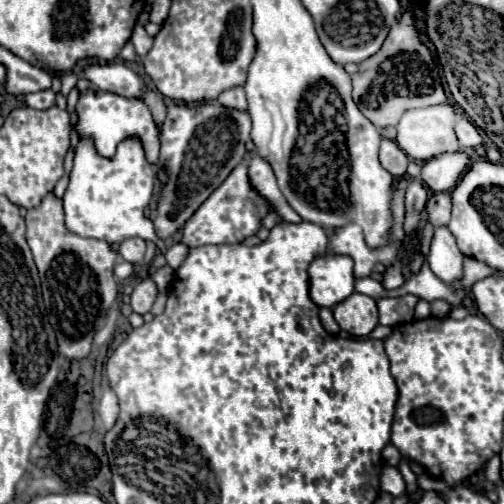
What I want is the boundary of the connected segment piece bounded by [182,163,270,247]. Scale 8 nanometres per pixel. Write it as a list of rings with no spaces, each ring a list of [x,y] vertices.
[[[240,163],[224,179],[224,183],[220,187],[216,187],[212,191],[212,195],[186,221],[182,241],[188,243],[188,247],[220,245],[220,243],[240,243],[248,235],[254,235],[260,229],[260,219],[266,213],[270,213],[270,207],[266,205],[266,201],[260,195],[256,195],[256,191],[252,191],[252,185],[248,183],[246,163]]]

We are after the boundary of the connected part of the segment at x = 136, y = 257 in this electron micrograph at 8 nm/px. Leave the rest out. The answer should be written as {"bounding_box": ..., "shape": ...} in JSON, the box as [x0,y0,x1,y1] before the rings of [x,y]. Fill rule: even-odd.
{"bounding_box":[120,237,146,265],"shape":[[[132,237],[132,239],[126,239],[124,243],[120,243],[120,255],[134,265],[142,263],[144,251],[146,251],[146,243],[140,237]]]}

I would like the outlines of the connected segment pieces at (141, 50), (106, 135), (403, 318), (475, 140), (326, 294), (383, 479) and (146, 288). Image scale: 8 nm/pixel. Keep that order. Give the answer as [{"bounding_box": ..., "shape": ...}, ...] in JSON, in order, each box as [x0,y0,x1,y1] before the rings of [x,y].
[{"bounding_box":[130,25,152,57],"shape":[[[136,25],[136,27],[134,27],[134,33],[132,33],[132,39],[130,39],[130,41],[134,43],[136,53],[138,53],[140,57],[144,57],[144,55],[150,51],[150,47],[152,47],[152,37],[144,31],[142,25]]]},{"bounding_box":[76,89,160,165],"shape":[[[90,89],[90,91],[80,95],[76,111],[78,111],[78,125],[76,125],[78,135],[92,137],[100,155],[112,157],[116,153],[116,145],[120,143],[120,139],[126,139],[128,135],[136,135],[144,143],[144,151],[146,151],[148,161],[152,165],[158,163],[158,151],[160,151],[158,129],[156,129],[156,123],[154,123],[144,101],[124,99],[124,97],[114,95],[114,93]]]},{"bounding_box":[378,295,418,327],"shape":[[[414,295],[378,299],[378,323],[390,325],[390,327],[400,325],[400,323],[408,323],[414,317],[416,301],[418,299]]]},{"bounding_box":[456,117,484,147],"shape":[[[462,117],[456,123],[456,135],[458,135],[462,147],[478,147],[484,141],[480,131],[478,131],[478,127],[470,119],[466,119],[466,117]]]},{"bounding_box":[308,251,354,307],"shape":[[[326,251],[314,257],[308,267],[310,299],[318,307],[334,307],[354,291],[352,259]]]},{"bounding_box":[380,467,406,497],"shape":[[[382,467],[380,471],[380,489],[392,493],[394,497],[400,497],[406,493],[406,483],[396,467]]]},{"bounding_box":[130,279,158,315],"shape":[[[144,279],[144,281],[140,281],[140,283],[134,287],[134,291],[132,291],[132,295],[130,295],[130,305],[132,305],[132,309],[134,309],[136,313],[144,315],[144,313],[150,311],[156,295],[158,295],[156,283],[154,283],[152,279]]]}]

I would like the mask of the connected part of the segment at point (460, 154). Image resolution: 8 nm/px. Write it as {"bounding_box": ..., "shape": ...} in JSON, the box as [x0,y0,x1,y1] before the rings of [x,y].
{"bounding_box":[422,151,470,191],"shape":[[[456,151],[456,153],[444,153],[438,155],[430,161],[424,163],[422,167],[422,181],[430,191],[450,191],[460,175],[464,173],[464,167],[468,167],[470,157],[464,151]]]}

